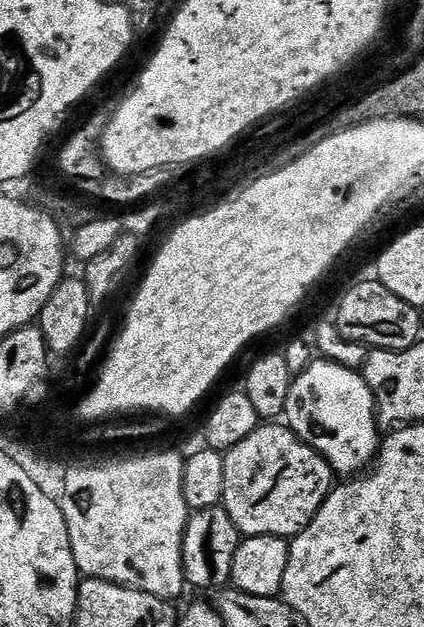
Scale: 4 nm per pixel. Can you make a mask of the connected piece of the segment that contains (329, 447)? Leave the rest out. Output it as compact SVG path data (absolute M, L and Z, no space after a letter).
M313 358L309 366L293 378L283 418L288 430L315 449L337 476L344 475L340 477L363 472L375 460L382 442L382 435L376 432L376 398L363 374L329 359Z

